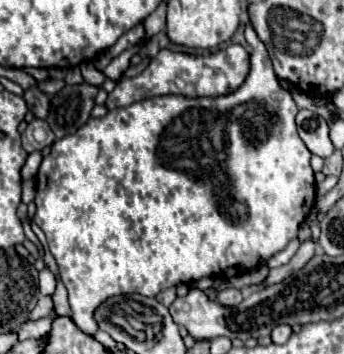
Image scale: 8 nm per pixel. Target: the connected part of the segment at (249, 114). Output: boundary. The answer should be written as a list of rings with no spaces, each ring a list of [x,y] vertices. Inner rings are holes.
[[[246,23],[246,41],[254,49],[250,57],[252,67],[250,67],[246,81],[234,93],[228,93],[222,97],[198,97],[198,99],[190,99],[184,95],[162,95],[162,97],[150,97],[150,99],[132,103],[122,109],[112,109],[100,119],[90,117],[90,121],[86,121],[86,125],[82,125],[78,133],[72,133],[70,137],[62,137],[60,141],[54,141],[50,155],[42,159],[38,175],[36,175],[34,221],[44,231],[48,247],[58,263],[60,279],[68,289],[72,321],[76,323],[80,331],[88,335],[94,335],[98,331],[92,315],[96,307],[112,295],[140,293],[146,297],[156,297],[162,289],[176,287],[178,283],[190,283],[200,277],[228,277],[230,279],[242,271],[248,271],[260,263],[266,263],[272,255],[282,251],[288,245],[288,241],[298,237],[298,229],[304,223],[306,215],[310,213],[316,201],[314,171],[310,167],[312,153],[308,151],[308,147],[304,145],[304,141],[298,137],[298,131],[296,131],[294,117],[298,113],[298,107],[292,95],[280,85],[278,77],[274,75],[266,47],[258,39],[250,23]]]

